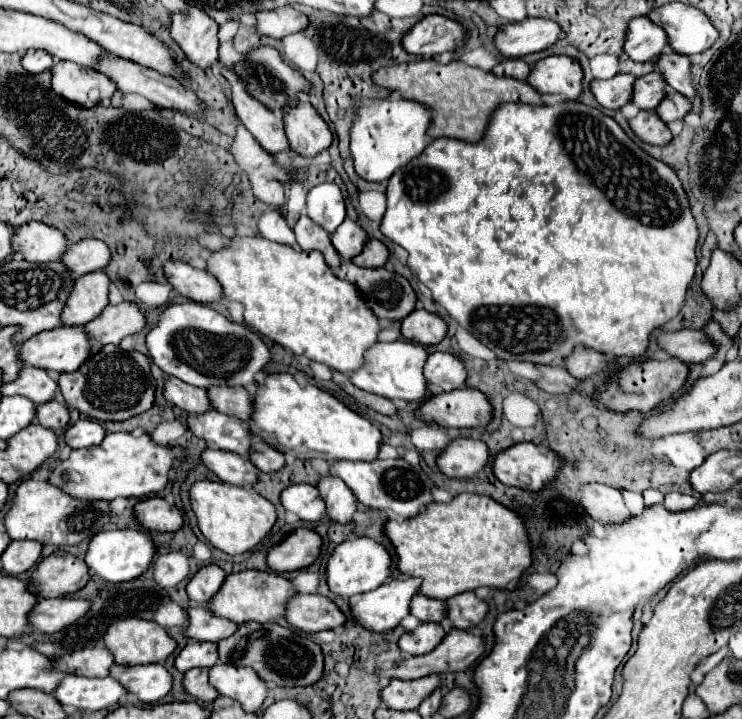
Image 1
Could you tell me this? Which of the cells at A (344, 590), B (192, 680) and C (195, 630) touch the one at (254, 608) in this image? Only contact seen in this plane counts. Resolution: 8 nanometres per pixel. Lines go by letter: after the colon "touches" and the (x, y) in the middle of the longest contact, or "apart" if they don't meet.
A: apart
B: apart
C: touches (220, 616)

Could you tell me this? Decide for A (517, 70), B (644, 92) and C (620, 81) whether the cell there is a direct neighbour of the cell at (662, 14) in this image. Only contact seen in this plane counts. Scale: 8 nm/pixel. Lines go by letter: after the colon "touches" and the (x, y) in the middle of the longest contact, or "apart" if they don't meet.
A: apart
B: apart
C: apart

